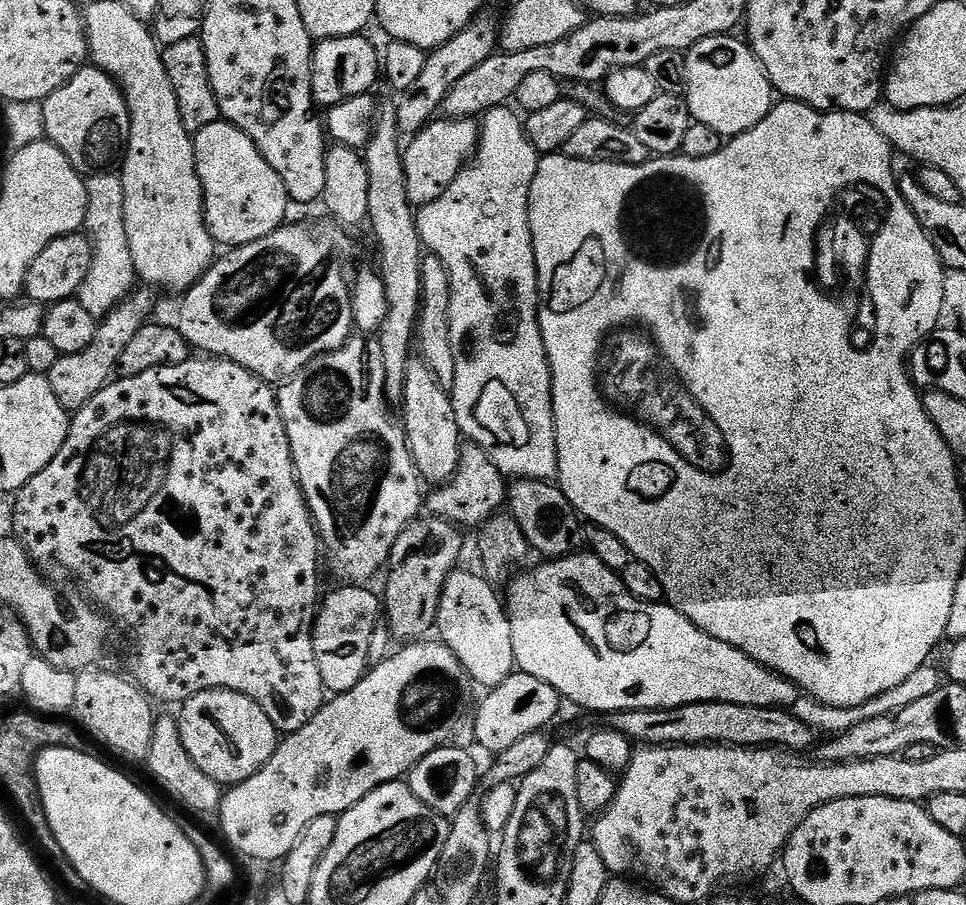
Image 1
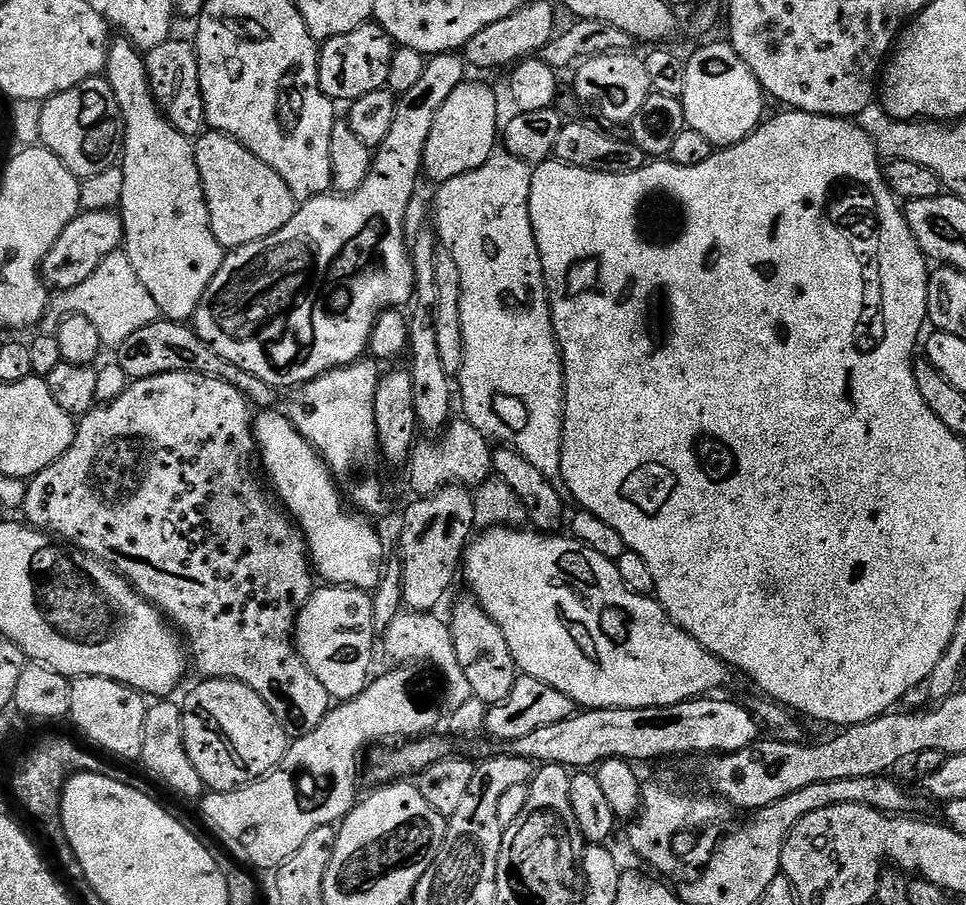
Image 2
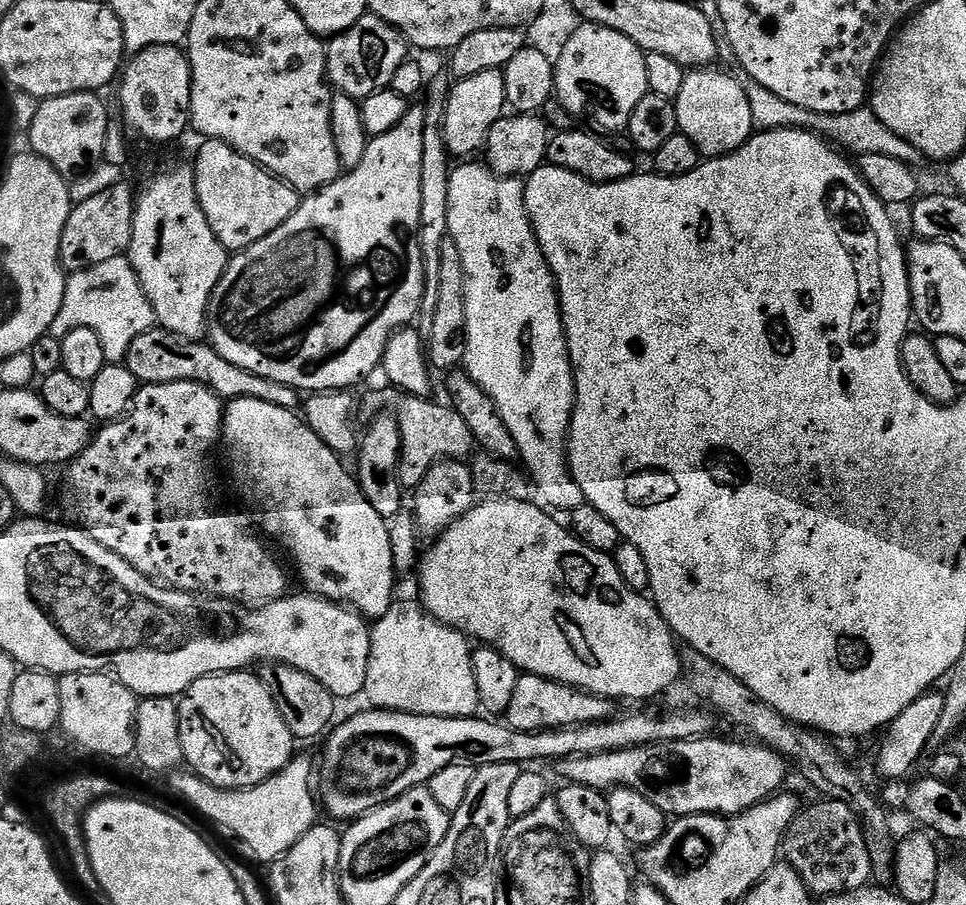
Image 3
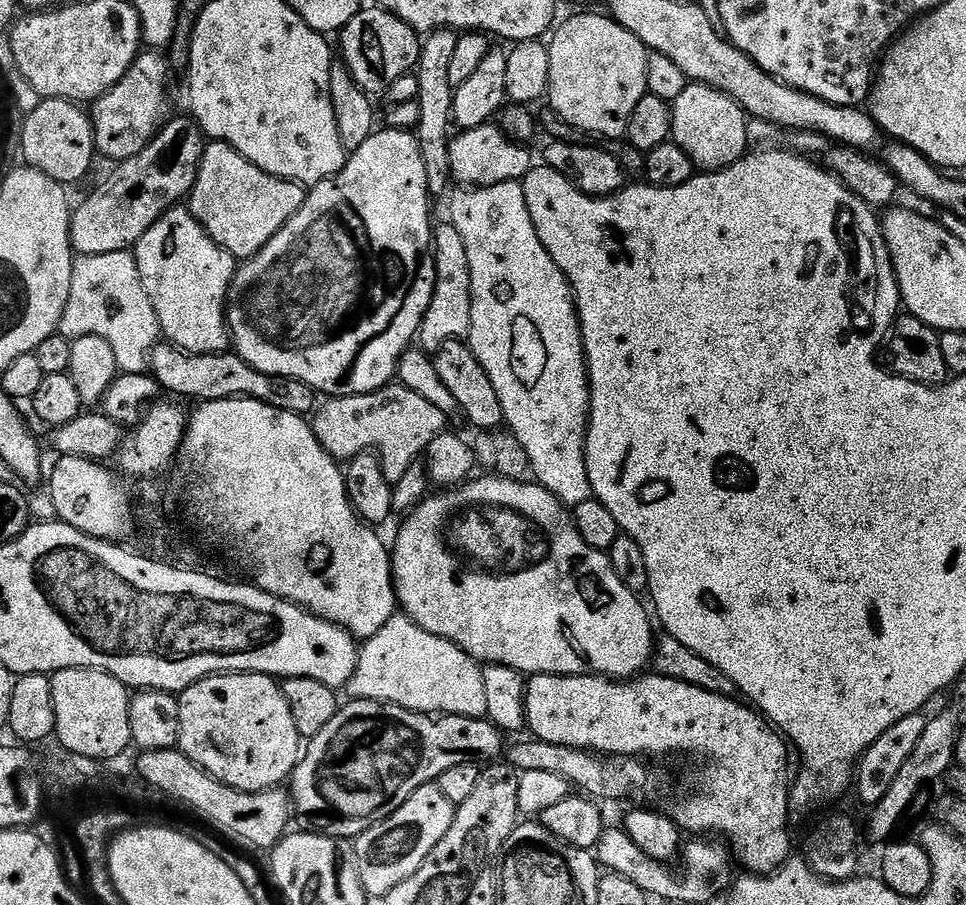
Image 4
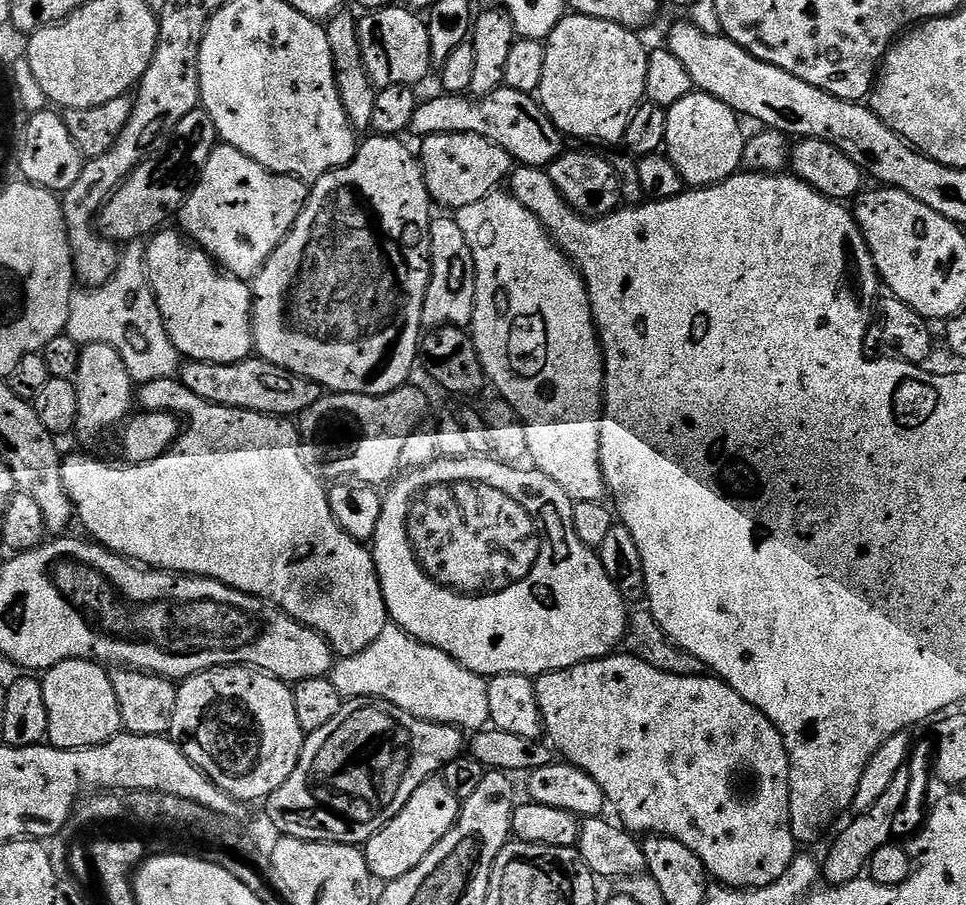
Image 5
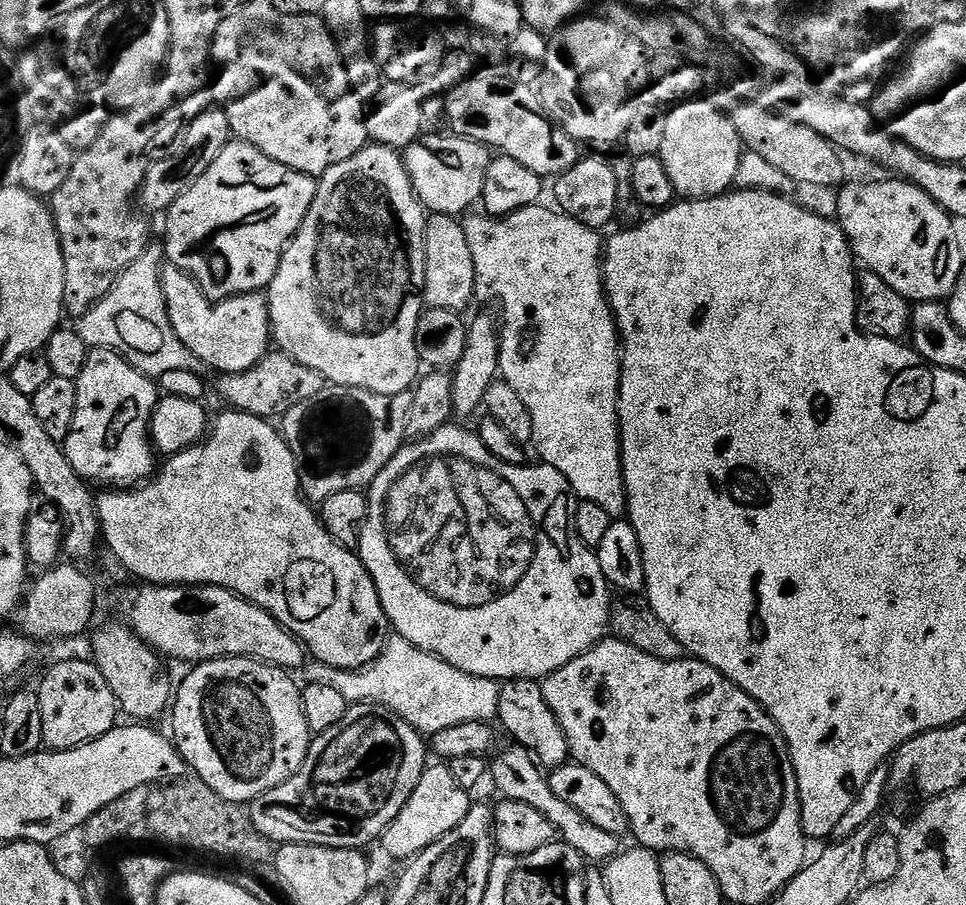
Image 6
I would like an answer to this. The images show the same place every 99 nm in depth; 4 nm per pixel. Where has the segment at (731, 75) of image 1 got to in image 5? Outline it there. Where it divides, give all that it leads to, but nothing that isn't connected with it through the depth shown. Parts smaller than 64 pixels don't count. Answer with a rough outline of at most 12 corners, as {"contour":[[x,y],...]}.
{"contour":[[694,90],[667,113],[666,155],[689,189],[741,171],[746,132]]}

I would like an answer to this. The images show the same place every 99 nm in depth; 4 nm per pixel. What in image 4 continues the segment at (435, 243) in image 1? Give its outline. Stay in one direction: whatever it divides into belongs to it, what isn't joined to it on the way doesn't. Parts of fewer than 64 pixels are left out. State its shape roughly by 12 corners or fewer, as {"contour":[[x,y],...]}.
{"contour":[[521,181],[460,190],[466,343],[531,475],[593,499],[576,298]]}

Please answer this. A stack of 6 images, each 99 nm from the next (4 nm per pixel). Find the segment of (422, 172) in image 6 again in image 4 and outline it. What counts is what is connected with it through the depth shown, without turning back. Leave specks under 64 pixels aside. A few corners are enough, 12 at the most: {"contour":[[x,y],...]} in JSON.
{"contour":[[495,123],[450,140],[457,185],[523,181],[528,146]]}

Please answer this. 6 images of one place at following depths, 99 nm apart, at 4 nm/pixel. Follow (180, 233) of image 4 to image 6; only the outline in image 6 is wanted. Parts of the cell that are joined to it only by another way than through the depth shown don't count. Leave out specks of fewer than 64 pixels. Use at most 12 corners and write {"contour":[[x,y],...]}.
{"contour":[[160,273],[174,334],[216,374],[268,355],[264,292],[208,300]]}

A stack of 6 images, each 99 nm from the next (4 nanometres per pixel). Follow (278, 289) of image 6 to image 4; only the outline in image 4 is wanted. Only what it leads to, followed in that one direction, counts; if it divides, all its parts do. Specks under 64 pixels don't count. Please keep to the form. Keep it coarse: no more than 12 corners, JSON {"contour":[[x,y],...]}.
{"contour":[[385,127],[237,267],[230,344],[328,398],[397,379],[436,289]]}

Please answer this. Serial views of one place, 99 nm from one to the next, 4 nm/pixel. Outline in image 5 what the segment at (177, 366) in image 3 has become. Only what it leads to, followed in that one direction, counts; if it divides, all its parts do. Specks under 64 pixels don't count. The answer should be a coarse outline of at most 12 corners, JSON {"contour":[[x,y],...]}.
{"contour":[[259,358],[181,367],[211,404],[299,417],[320,385]]}

